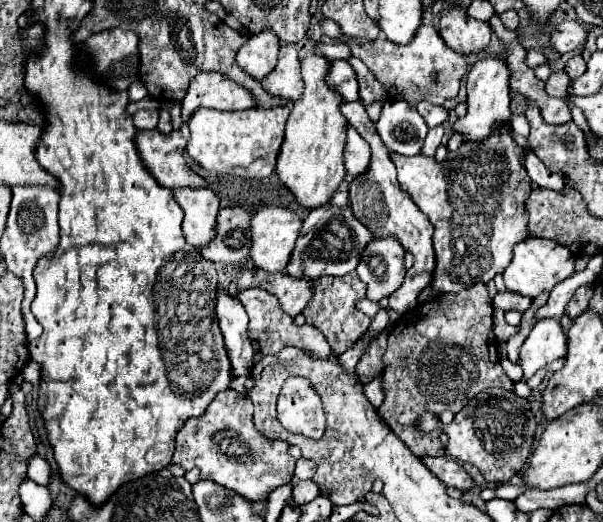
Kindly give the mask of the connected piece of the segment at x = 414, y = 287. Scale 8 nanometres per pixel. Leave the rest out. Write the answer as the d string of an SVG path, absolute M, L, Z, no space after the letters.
M343 101L341 103L341 113L347 117L347 121L359 131L359 135L371 145L371 163L369 163L369 169L355 177L353 181L349 181L349 205L353 209L353 215L365 225L369 227L369 231L375 235L375 237L381 237L381 235L395 235L399 239L399 243L409 249L415 257L415 263L413 267L405 273L405 281L401 285L401 289L397 289L397 293L393 293L393 297L389 297L389 307L399 313L399 315L405 315L409 313L413 307L415 307L415 299L417 295L431 283L431 275L433 275L433 269L435 269L435 253L433 253L433 247L431 247L431 237L433 237L433 225L429 223L429 219L413 205L411 197L401 189L399 181L397 181L397 171L395 171L395 165L393 161L389 159L389 151L385 149L383 141L379 139L377 131L375 131L375 123L369 119L369 115L365 113L363 105L357 101L357 103L347 103Z

